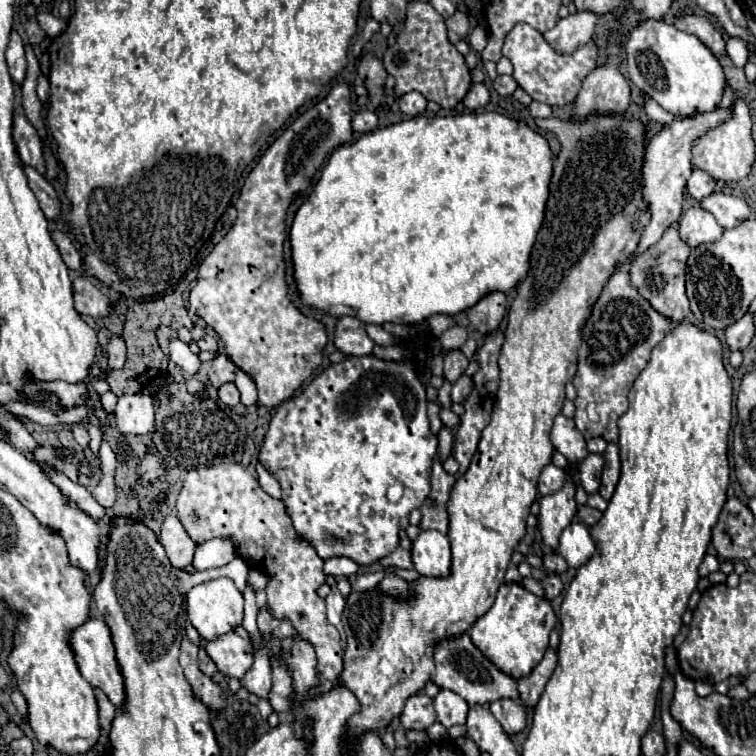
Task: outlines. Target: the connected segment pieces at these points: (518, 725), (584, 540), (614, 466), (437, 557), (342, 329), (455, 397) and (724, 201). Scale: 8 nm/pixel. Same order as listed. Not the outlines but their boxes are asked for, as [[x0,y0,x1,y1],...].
[[490,699,526,735],[558,521,596,569],[598,443,620,501],[412,531,450,577],[334,317,374,357],[452,375,472,403],[702,193,754,229]]

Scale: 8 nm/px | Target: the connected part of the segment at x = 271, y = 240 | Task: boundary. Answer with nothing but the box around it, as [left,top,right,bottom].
[188,83,352,407]

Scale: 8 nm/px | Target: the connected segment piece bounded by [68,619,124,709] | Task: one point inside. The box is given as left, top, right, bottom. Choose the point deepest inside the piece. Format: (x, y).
(92, 644)

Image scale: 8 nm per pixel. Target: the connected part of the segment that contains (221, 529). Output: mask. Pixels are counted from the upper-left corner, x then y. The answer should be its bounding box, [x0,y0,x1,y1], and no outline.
[176,463,342,693]

